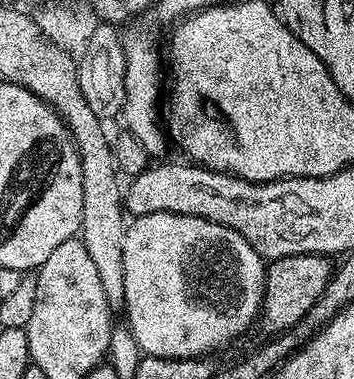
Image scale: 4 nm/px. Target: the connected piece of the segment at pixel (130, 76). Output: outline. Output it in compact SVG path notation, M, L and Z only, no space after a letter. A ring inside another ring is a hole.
M130 31L125 32L125 34L122 35L122 52L124 53L124 61L126 64L124 65L124 105L122 106L122 114L121 118L123 120L126 119L126 125L124 125L125 130L129 132L132 137L136 139L144 147L144 149L147 151L148 155L150 157L158 157L156 155L160 154L162 150L165 149L166 143L168 144L168 135L167 132L164 130L163 124L160 122L160 111L158 115L158 90L163 90L164 87L164 59L162 56L162 59L160 56L158 56L158 47L156 44L154 44L154 39L152 36L149 35L146 31Z

